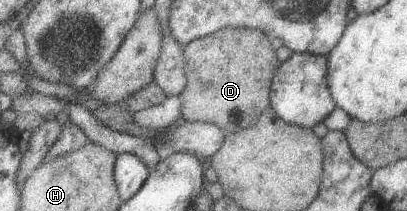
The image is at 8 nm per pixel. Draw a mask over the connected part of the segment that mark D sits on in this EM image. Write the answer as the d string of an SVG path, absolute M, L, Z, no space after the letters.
M223 28L211 36L193 40L185 47L185 54L188 85L180 95L183 119L216 124L228 135L255 126L260 116L272 108L272 84L282 63L277 58L277 52L271 46L271 40L265 32L251 30L251 28Z

